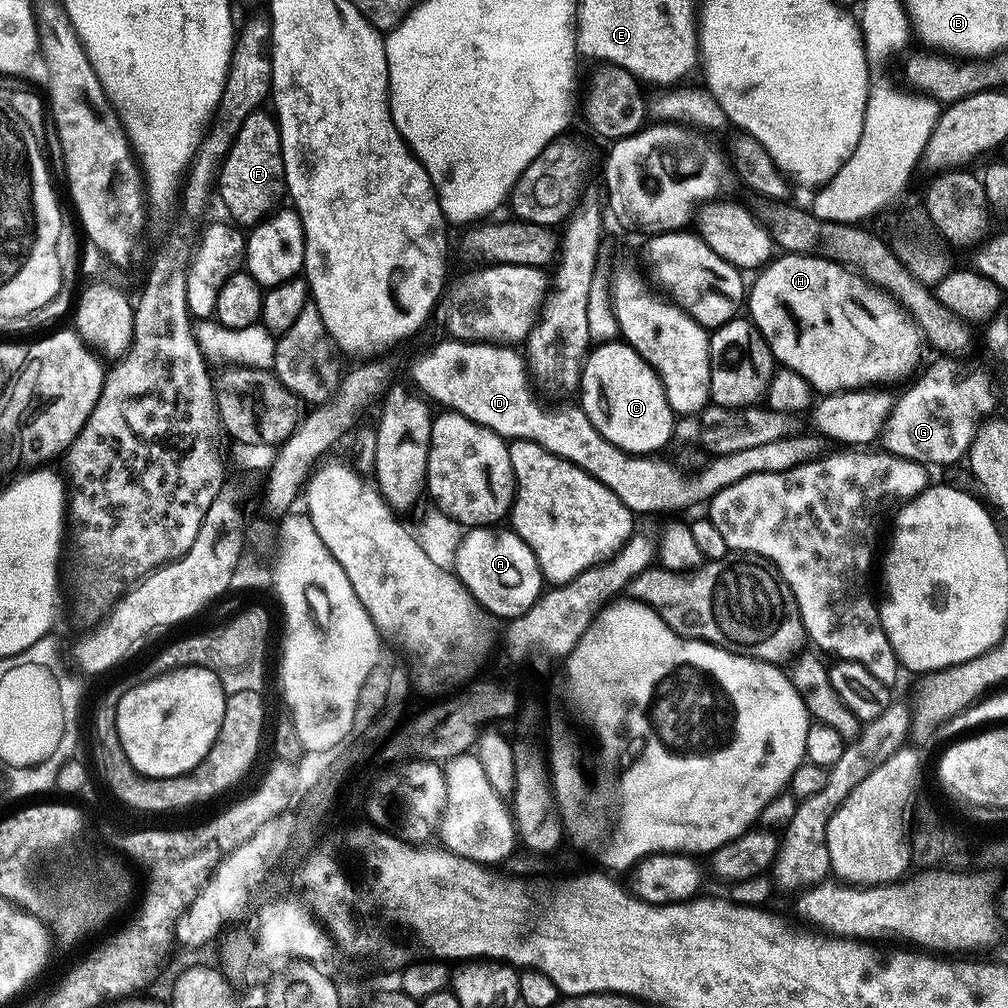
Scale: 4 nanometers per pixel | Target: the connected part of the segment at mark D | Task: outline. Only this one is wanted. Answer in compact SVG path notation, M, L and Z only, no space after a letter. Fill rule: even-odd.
M444 338L441 344L436 344L432 349L429 350L425 356L420 357L412 366L412 380L417 384L415 387L419 389L421 393L429 401L435 402L437 400L441 405L439 406L444 410L451 410L462 414L466 418L470 418L474 422L478 422L483 428L488 428L492 432L497 432L499 436L504 437L505 441L511 442L514 440L532 440L535 444L542 445L545 450L550 454L554 454L558 458L562 458L566 462L570 462L574 466L578 466L586 474L590 474L590 478L594 478L598 482L602 482L602 486L609 488L611 492L617 496L617 498L626 505L626 507L633 514L640 514L640 512L672 512L668 514L680 514L683 508L692 508L695 504L703 505L705 502L711 500L714 494L718 494L722 490L726 490L726 486L734 486L734 482L742 482L742 478L746 478L750 474L778 474L779 472L785 472L786 470L794 470L798 466L810 463L811 460L818 460L825 455L826 447L825 441L821 439L819 435L811 434L812 436L796 436L797 434L789 434L778 438L778 442L766 442L766 446L753 446L751 450L734 450L734 454L726 454L725 456L717 456L709 459L708 464L700 472L693 472L691 474L685 474L681 469L677 468L675 463L669 462L668 464L664 460L656 460L660 458L653 458L648 454L633 454L630 452L623 452L618 446L614 446L606 438L602 438L602 434L598 434L598 430L590 422L590 418L586 418L583 408L579 406L573 406L573 408L562 408L558 412L546 412L535 400L530 385L530 373L526 367L526 360L523 355L520 356L515 347L512 346L501 346L498 344L482 344L479 342L469 342L466 340L454 340L451 338Z

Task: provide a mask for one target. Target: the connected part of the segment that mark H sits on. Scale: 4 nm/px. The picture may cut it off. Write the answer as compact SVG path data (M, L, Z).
M780 254L759 269L757 276L760 277L753 284L751 281L746 292L747 315L763 334L777 365L802 374L817 393L892 386L888 384L907 381L907 376L921 367L920 355L926 349L926 341L916 321L890 293L876 288L857 272L821 256Z

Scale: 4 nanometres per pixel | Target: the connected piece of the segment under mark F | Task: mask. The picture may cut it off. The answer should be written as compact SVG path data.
M261 110L250 114L246 122L242 122L242 130L234 138L230 150L224 155L224 162L220 165L218 173L218 196L224 203L224 208L229 212L231 219L240 226L255 226L269 215L285 199L284 163L282 162L282 146L280 145L280 126L275 115Z

